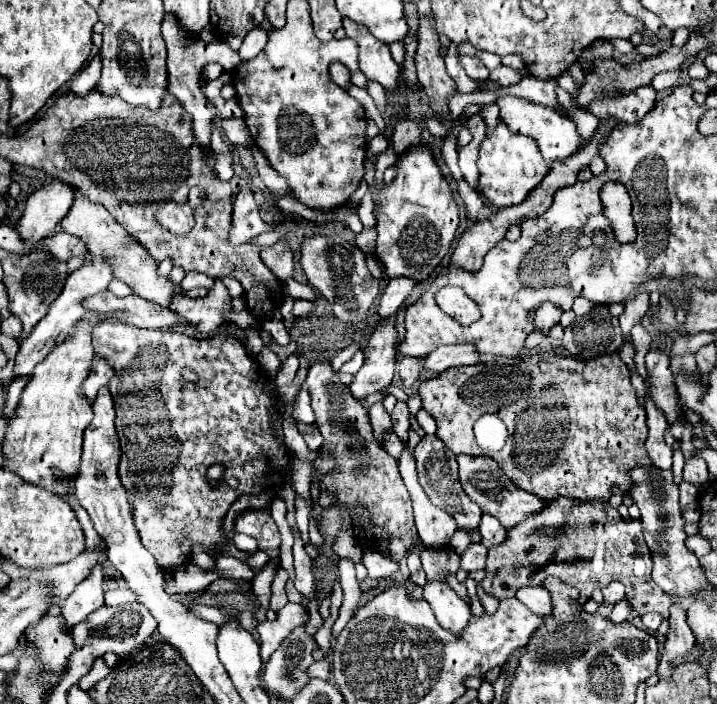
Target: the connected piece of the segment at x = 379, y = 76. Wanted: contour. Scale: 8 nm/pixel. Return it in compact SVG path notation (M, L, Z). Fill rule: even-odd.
M350 18L342 20L346 36L358 44L358 64L368 80L378 82L386 92L398 92L400 88L400 68L394 62L386 44L378 42L366 26L356 24Z

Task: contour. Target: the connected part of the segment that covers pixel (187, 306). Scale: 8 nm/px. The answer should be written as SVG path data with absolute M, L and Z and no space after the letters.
M216 282L206 298L189 300L185 295L175 294L168 309L182 318L202 334L212 334L224 322L224 312L230 312L230 294L222 282Z

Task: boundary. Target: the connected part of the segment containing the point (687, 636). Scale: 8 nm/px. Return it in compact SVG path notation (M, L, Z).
M674 602L670 606L670 620L668 622L670 622L668 640L664 644L664 654L662 654L660 664L658 664L660 678L666 678L674 672L674 664L670 660L690 654L690 648L694 646L694 632L688 626L686 610L678 602Z

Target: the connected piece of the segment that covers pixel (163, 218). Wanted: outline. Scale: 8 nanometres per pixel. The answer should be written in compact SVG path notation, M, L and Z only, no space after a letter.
M166 202L162 208L154 212L154 218L158 224L172 232L172 234L188 234L194 228L194 216L190 204L176 204L176 202Z

